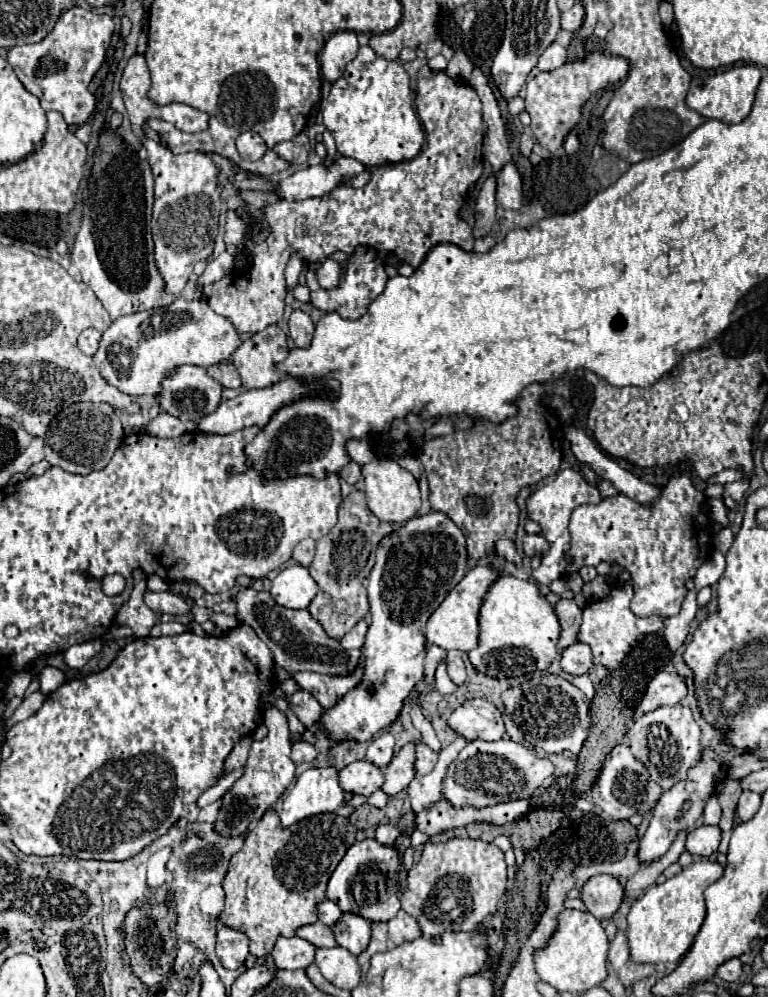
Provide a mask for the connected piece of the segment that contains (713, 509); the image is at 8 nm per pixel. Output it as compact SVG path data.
M722 498L710 499L708 502L711 517L723 527L728 527L730 522L727 517L727 509Z

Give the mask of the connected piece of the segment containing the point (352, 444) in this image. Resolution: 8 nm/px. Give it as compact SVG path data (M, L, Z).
M348 441L346 451L358 465L366 465L374 459L374 449L368 441Z

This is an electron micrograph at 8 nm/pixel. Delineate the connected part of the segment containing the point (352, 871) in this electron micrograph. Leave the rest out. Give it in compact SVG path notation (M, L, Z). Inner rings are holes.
M374 839L356 841L340 865L334 869L326 897L332 899L344 913L356 913L368 921L390 921L400 911L400 895L406 889L406 871L400 853L394 847L380 845Z

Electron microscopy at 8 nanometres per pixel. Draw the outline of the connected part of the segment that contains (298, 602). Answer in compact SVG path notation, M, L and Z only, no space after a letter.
M290 565L272 579L272 597L278 605L288 609L306 609L318 593L316 581L302 565Z

